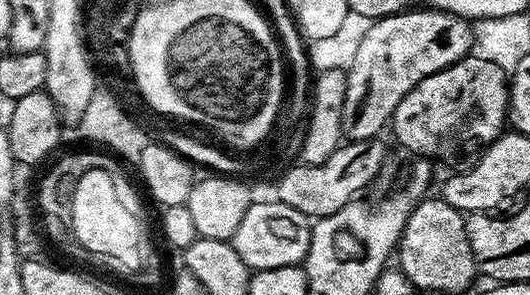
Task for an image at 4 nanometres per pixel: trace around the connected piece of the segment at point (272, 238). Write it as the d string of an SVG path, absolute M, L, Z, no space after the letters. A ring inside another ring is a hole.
M256 199L246 211L246 215L242 215L242 223L238 223L238 231L234 231L230 244L234 247L234 251L238 251L238 255L242 255L242 263L246 263L253 271L300 265L310 251L312 227L313 222L306 215L302 215L302 211L294 211L294 207L286 207L286 203L275 199L269 201Z

